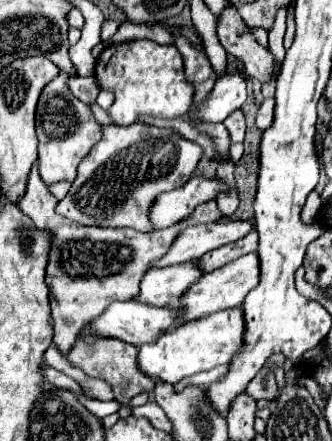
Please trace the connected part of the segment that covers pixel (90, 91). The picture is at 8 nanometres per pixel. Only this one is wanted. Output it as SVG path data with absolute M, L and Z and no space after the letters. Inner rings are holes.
M72 77L72 81L68 81L68 87L72 89L74 97L80 99L86 105L96 103L98 97L98 81L96 77Z

